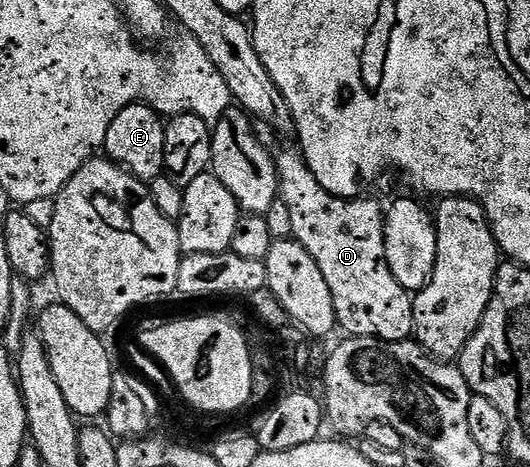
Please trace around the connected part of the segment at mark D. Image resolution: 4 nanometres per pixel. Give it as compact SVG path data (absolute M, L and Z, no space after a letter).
M300 150L285 151L276 156L279 182L279 197L291 209L291 229L293 238L311 257L315 257L315 265L319 265L319 273L323 273L323 281L327 281L327 289L331 289L331 301L335 305L337 327L345 330L344 334L359 339L382 339L383 341L406 341L413 334L413 300L410 292L392 276L384 256L383 207L370 197L360 199L344 199L335 197L315 181L315 173L309 171L305 157Z

